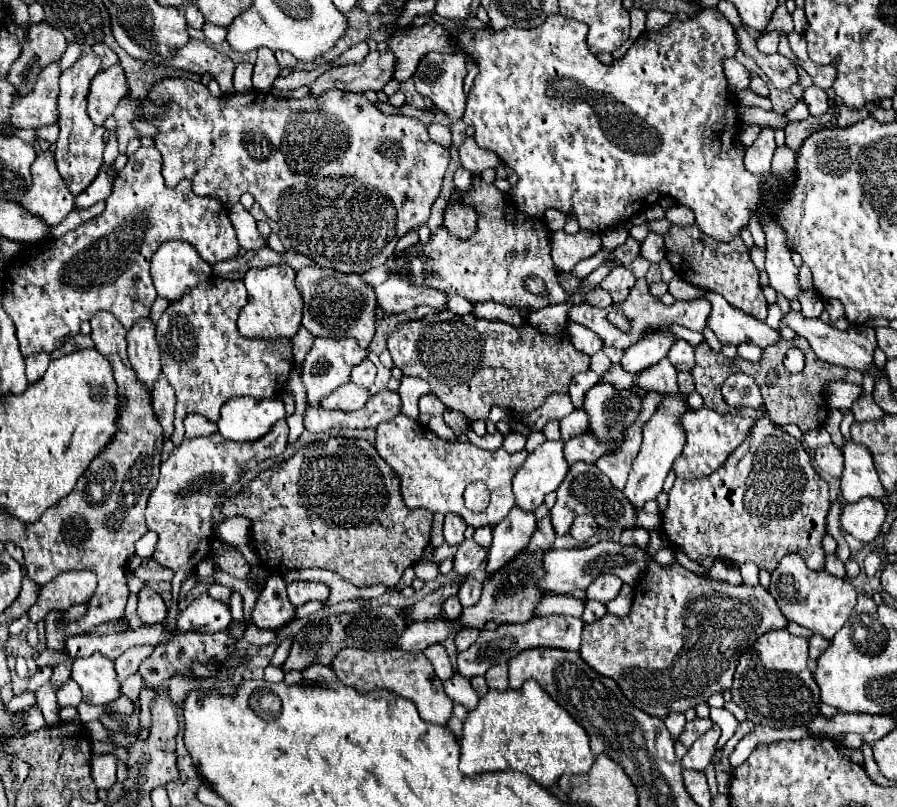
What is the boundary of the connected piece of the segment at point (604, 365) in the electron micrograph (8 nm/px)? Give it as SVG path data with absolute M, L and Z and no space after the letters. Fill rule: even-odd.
M596 352L594 356L592 356L592 362L590 362L590 370L594 370L596 374L604 374L608 368L610 368L610 358L604 354L604 352Z

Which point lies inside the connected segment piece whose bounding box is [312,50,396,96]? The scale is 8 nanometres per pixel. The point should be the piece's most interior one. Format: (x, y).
(377, 69)

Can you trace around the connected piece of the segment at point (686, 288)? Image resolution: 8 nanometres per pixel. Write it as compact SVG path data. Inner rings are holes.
M674 276L672 282L668 284L668 292L676 298L676 300L694 300L694 298L702 298L706 294L706 290L702 288L696 288L688 282L684 282L682 278Z

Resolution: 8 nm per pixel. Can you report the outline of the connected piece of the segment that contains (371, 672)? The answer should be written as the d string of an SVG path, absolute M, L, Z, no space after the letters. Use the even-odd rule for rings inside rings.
M344 648L336 654L332 660L332 670L338 676L338 680L350 688L356 688L358 692L370 692L370 690L390 690L402 698L408 698L416 704L422 720L446 726L452 716L454 702L444 692L444 686L440 678L436 676L432 664L424 656L424 652L408 652L408 650L356 650L356 648Z

